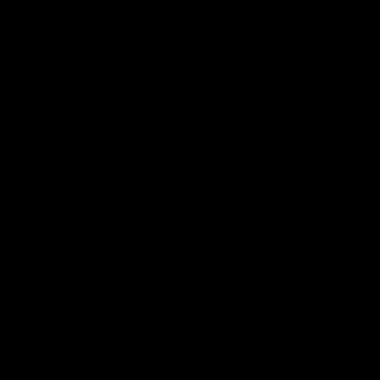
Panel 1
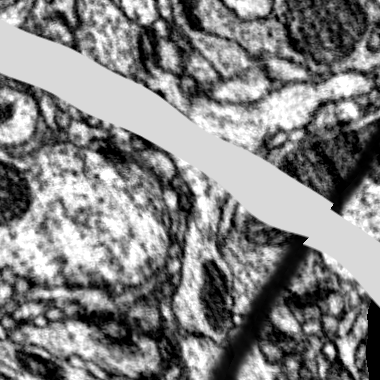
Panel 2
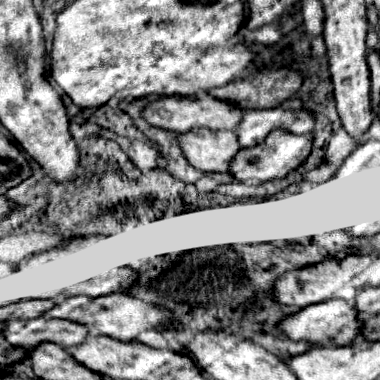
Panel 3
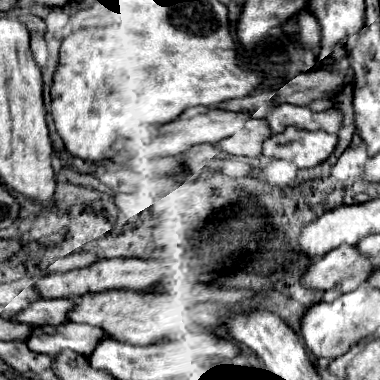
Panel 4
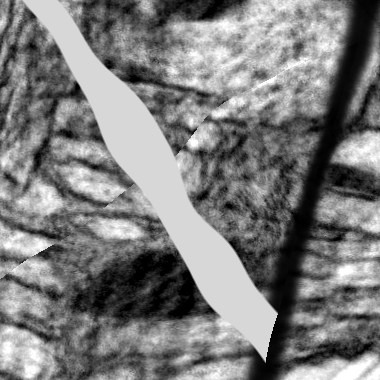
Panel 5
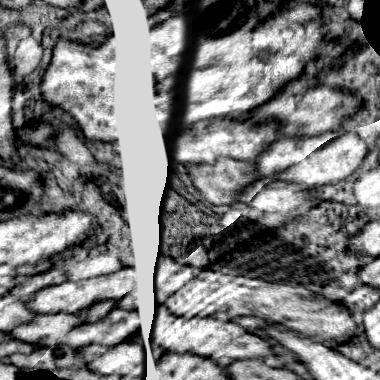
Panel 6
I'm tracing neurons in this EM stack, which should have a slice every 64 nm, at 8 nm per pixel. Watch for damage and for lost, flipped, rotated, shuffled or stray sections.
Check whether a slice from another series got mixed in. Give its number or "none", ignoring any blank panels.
2

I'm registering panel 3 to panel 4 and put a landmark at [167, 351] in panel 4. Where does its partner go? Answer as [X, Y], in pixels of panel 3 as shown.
[162, 355]

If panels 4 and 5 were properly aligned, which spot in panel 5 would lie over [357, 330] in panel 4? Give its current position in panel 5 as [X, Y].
[11, 361]

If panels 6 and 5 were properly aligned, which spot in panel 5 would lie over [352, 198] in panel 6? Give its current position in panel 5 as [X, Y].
[59, 211]

